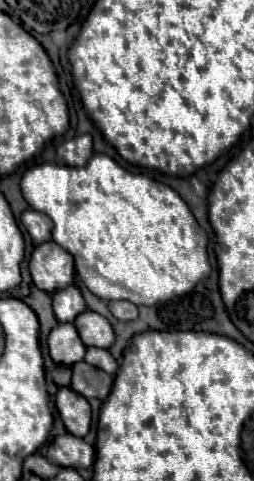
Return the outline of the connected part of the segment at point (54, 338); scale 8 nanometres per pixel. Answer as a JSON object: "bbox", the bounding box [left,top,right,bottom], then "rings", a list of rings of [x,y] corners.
{"bbox":[47,323,87,365],"rings":[[[59,323],[55,329],[51,329],[47,343],[53,361],[61,365],[73,365],[81,361],[87,351],[73,323]]]}

